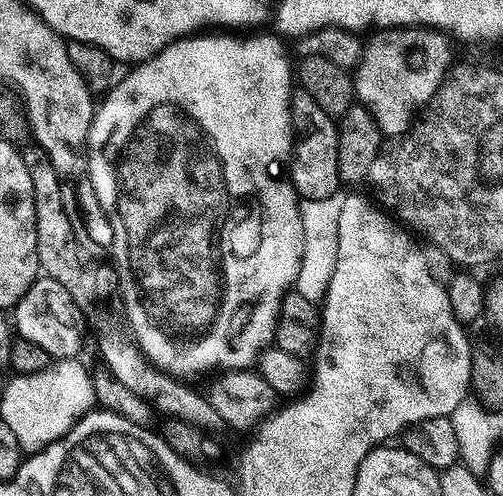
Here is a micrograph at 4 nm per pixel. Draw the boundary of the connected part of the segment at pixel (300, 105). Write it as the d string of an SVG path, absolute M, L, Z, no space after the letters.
M301 88L291 92L291 129L293 131L293 153L289 163L289 177L295 193L304 202L334 198L340 193L341 183L337 172L337 136L339 127Z

